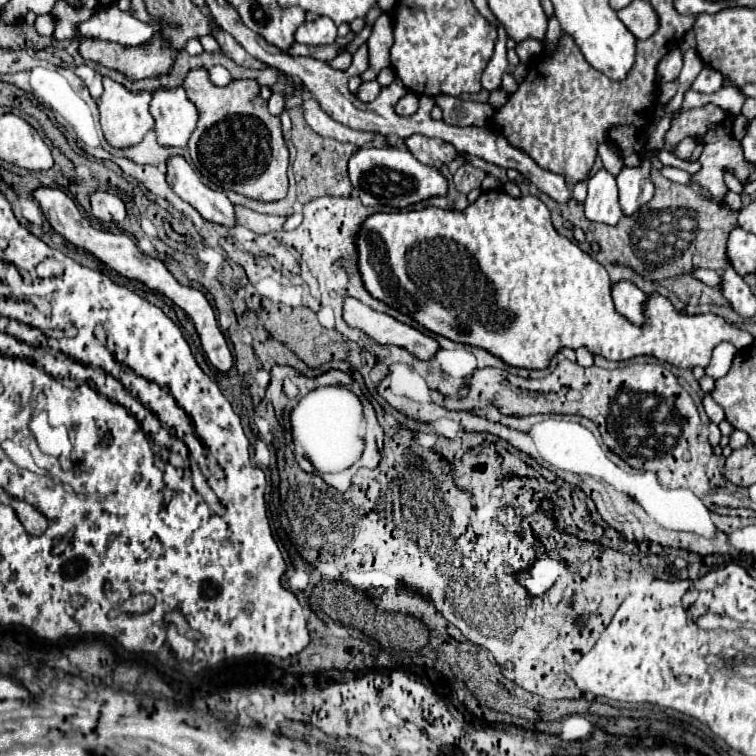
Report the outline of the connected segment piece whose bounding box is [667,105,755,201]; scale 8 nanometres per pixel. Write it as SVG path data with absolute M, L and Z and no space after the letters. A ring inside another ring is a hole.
M705 105L705 107L689 109L689 111L681 113L681 117L671 123L671 131L669 131L669 137L667 137L667 149L669 149L669 151L671 151L683 137L687 137L687 135L701 139L701 143L705 145L705 151L703 151L703 155L699 157L701 171L699 171L697 175L693 175L693 183L697 183L703 191L709 191L715 201L721 201L723 195L727 193L727 187L725 187L725 183L723 183L723 173L725 173L727 169L733 169L733 171L735 171L735 177L737 177L739 181L745 181L745 177L755 171L755 167L749 165L749 163L743 159L741 143L739 143L737 139L733 139L731 131L733 131L731 115L725 113L723 109L715 107L715 105Z

